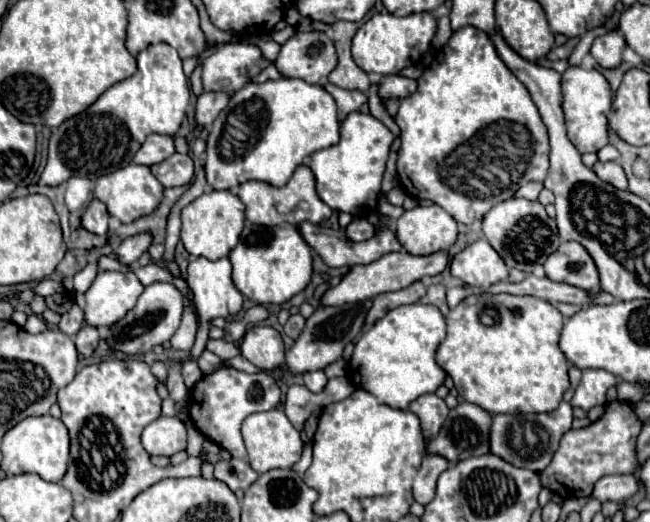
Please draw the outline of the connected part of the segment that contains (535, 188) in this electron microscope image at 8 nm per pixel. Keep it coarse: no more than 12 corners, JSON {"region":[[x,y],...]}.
{"region":[[526,183],[514,193],[528,201],[536,201],[542,183]]}

